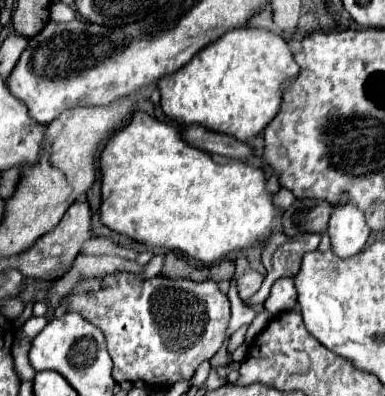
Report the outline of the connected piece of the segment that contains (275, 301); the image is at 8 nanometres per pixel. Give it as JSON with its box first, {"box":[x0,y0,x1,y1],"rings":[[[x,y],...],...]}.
{"box":[265,276,297,316],"rings":[[[289,276],[279,278],[273,284],[269,298],[265,300],[265,310],[269,310],[273,316],[277,316],[281,312],[293,310],[295,306],[297,306],[297,290],[295,290],[293,278],[289,278]]]}

